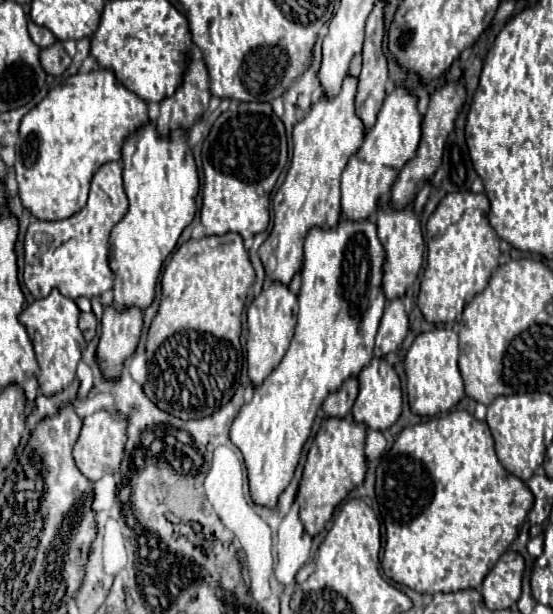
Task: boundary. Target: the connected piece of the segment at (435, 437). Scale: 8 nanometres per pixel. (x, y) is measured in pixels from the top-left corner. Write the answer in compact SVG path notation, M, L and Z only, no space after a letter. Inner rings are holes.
M455 410L441 418L405 428L393 448L381 458L375 492L387 531L381 560L383 572L387 578L421 594L479 588L491 570L491 562L495 566L517 538L533 506L533 494L527 484L507 472L497 460L489 426L475 420L465 410Z

